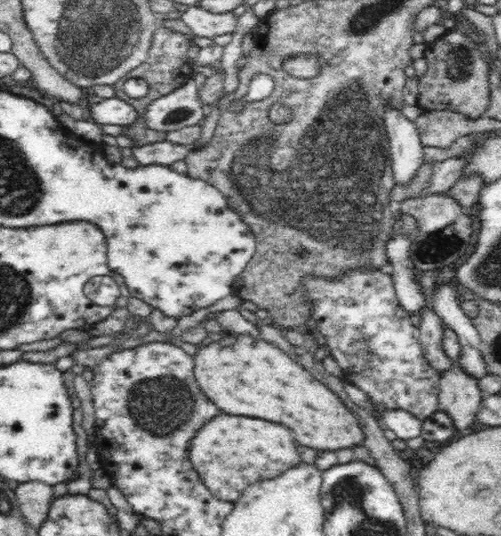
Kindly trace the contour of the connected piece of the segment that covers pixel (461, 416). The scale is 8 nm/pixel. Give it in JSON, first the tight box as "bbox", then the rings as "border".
{"bbox":[438,367,484,431],"border":[[[460,367],[441,374],[438,409],[448,414],[455,430],[463,431],[476,423],[480,401],[484,396],[474,377],[465,375]]]}

